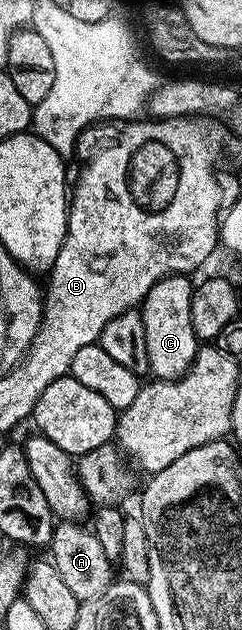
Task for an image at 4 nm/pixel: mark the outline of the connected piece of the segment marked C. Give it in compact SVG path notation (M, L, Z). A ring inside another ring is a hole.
M169 275L160 279L147 293L139 308L147 329L149 370L159 379L177 379L186 375L195 361L199 340L191 323L191 297L195 286L189 275Z

